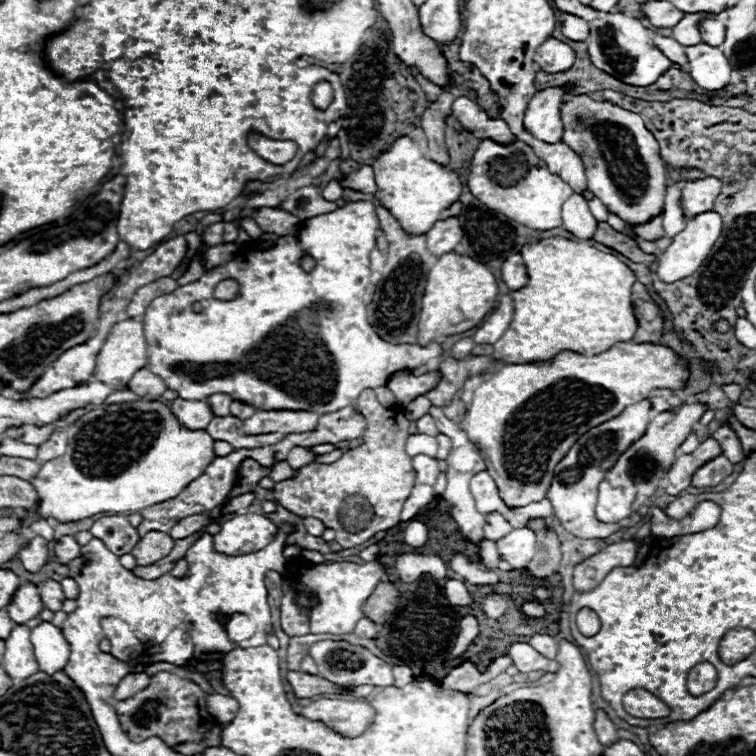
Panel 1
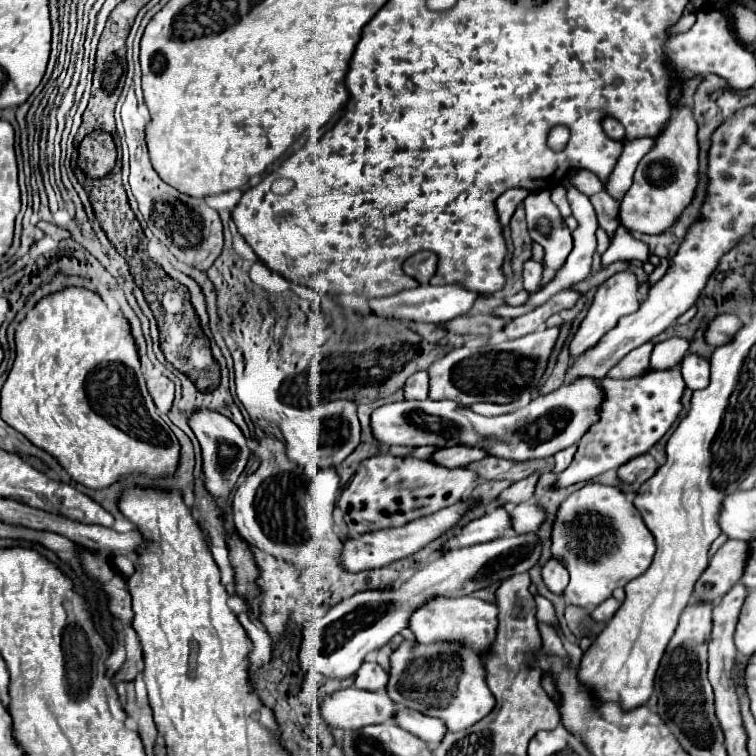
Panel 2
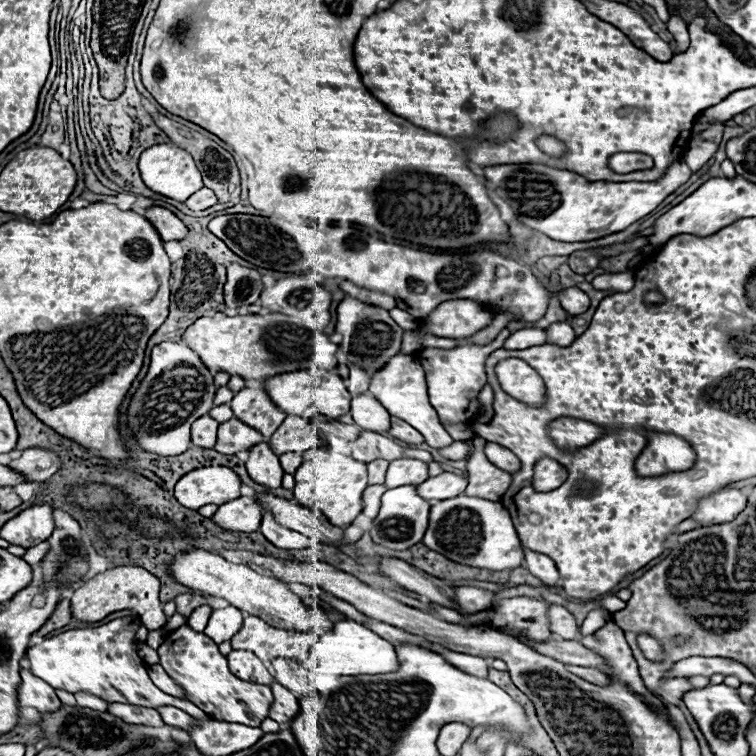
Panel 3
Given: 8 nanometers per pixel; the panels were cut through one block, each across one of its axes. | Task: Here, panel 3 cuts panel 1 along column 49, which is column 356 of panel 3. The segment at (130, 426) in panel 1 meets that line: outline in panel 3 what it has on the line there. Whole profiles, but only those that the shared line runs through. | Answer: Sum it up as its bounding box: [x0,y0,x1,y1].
[294,454,368,528]

